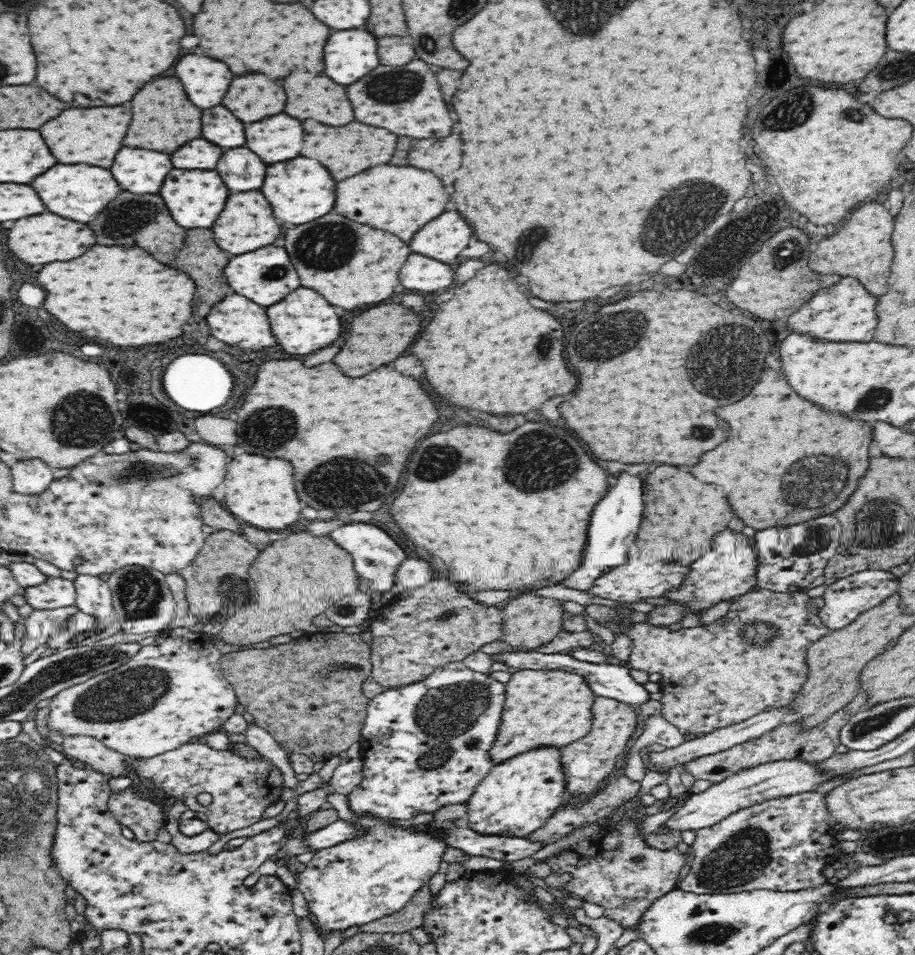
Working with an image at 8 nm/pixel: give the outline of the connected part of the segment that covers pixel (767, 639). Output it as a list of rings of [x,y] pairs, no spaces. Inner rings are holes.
[[[756,584],[750,592],[730,604],[726,615],[710,625],[672,631],[668,627],[632,622],[625,630],[633,644],[627,666],[661,676],[662,717],[684,735],[709,733],[739,724],[762,712],[785,708],[804,684],[808,648],[831,631],[819,615],[807,611],[808,600],[810,597],[806,592],[780,593]]]

